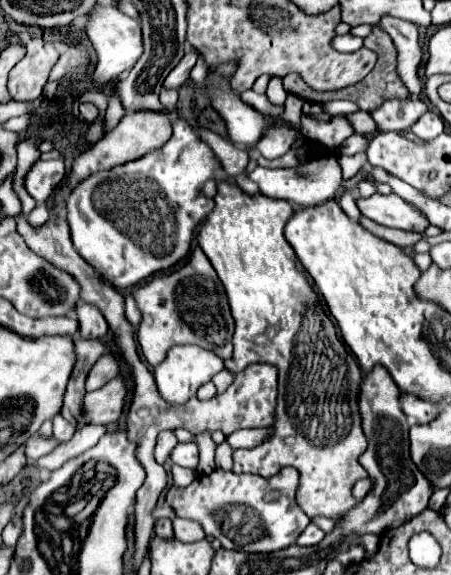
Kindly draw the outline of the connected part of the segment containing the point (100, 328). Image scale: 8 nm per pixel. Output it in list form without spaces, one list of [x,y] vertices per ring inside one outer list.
[[[79,304],[77,306],[77,320],[79,320],[79,334],[83,338],[89,336],[105,336],[109,332],[109,324],[105,316],[93,304]]]

